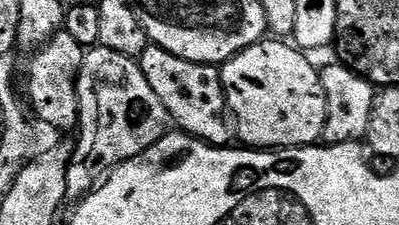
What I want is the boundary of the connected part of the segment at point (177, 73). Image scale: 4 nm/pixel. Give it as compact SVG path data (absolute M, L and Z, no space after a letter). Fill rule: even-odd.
M152 44L145 47L139 61L141 70L147 76L147 84L151 84L151 88L155 88L155 96L163 100L163 108L167 108L178 131L190 138L200 138L211 146L225 148L230 145L231 126L227 121L225 85L221 83L221 72L216 65L183 60L162 46Z

